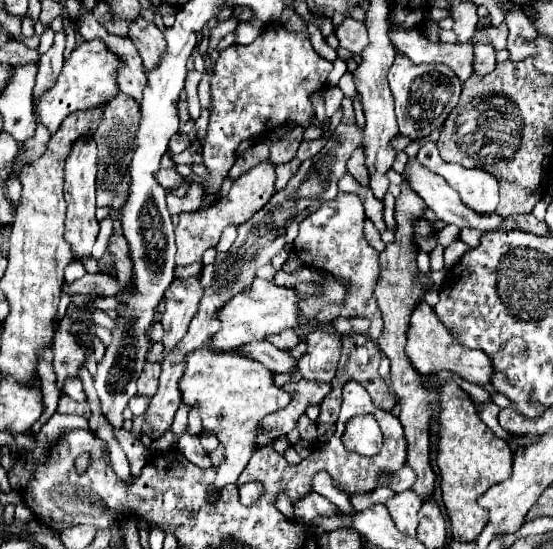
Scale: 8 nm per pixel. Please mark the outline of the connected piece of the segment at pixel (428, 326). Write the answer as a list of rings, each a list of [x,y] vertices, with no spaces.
[[[421,299],[409,319],[409,329],[407,329],[407,345],[405,345],[405,355],[409,357],[413,369],[421,375],[429,373],[439,373],[439,371],[453,371],[459,377],[463,377],[469,383],[475,385],[485,385],[489,383],[489,373],[491,373],[491,361],[481,353],[479,349],[469,349],[465,347],[435,315],[433,307],[427,305],[425,299]]]

